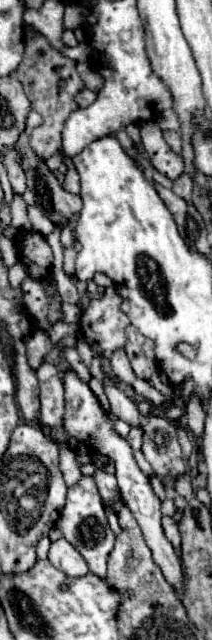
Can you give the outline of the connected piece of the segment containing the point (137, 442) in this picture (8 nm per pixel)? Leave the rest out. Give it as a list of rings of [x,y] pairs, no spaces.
[[[132,426],[129,434],[126,436],[126,440],[134,451],[141,450],[143,430],[142,426]]]

